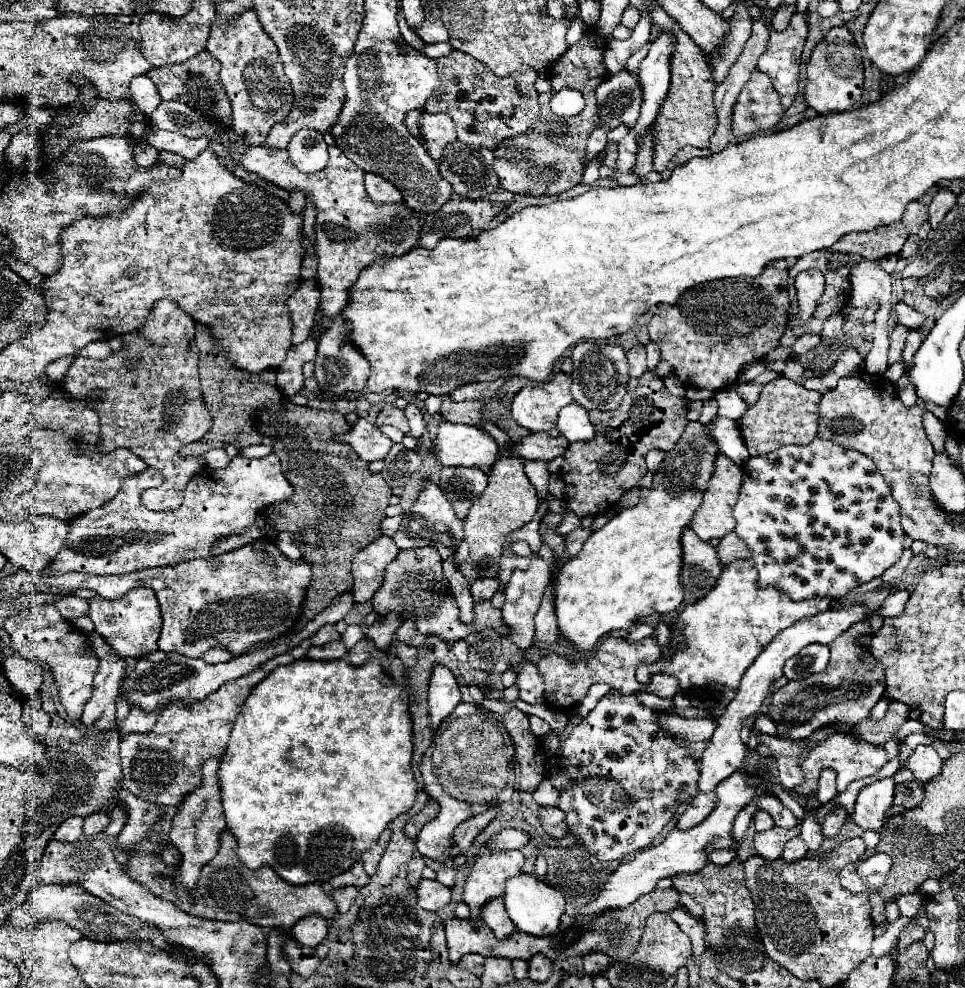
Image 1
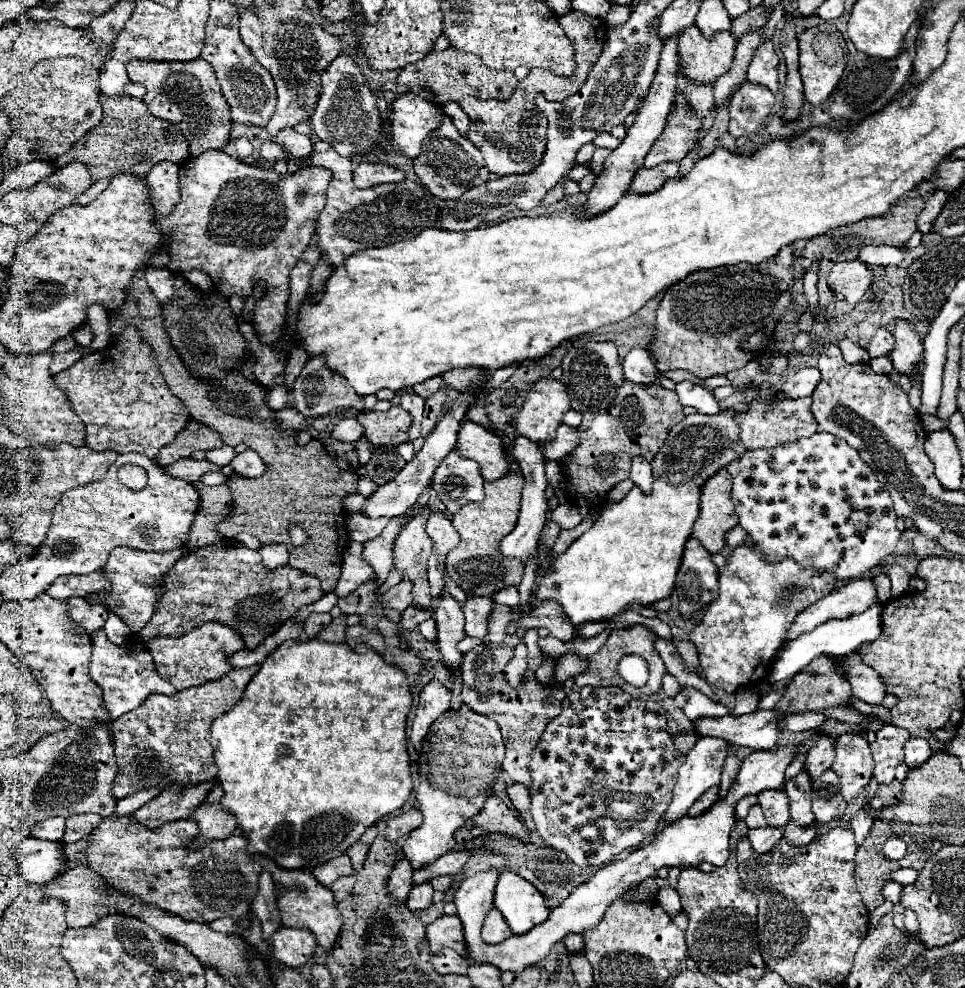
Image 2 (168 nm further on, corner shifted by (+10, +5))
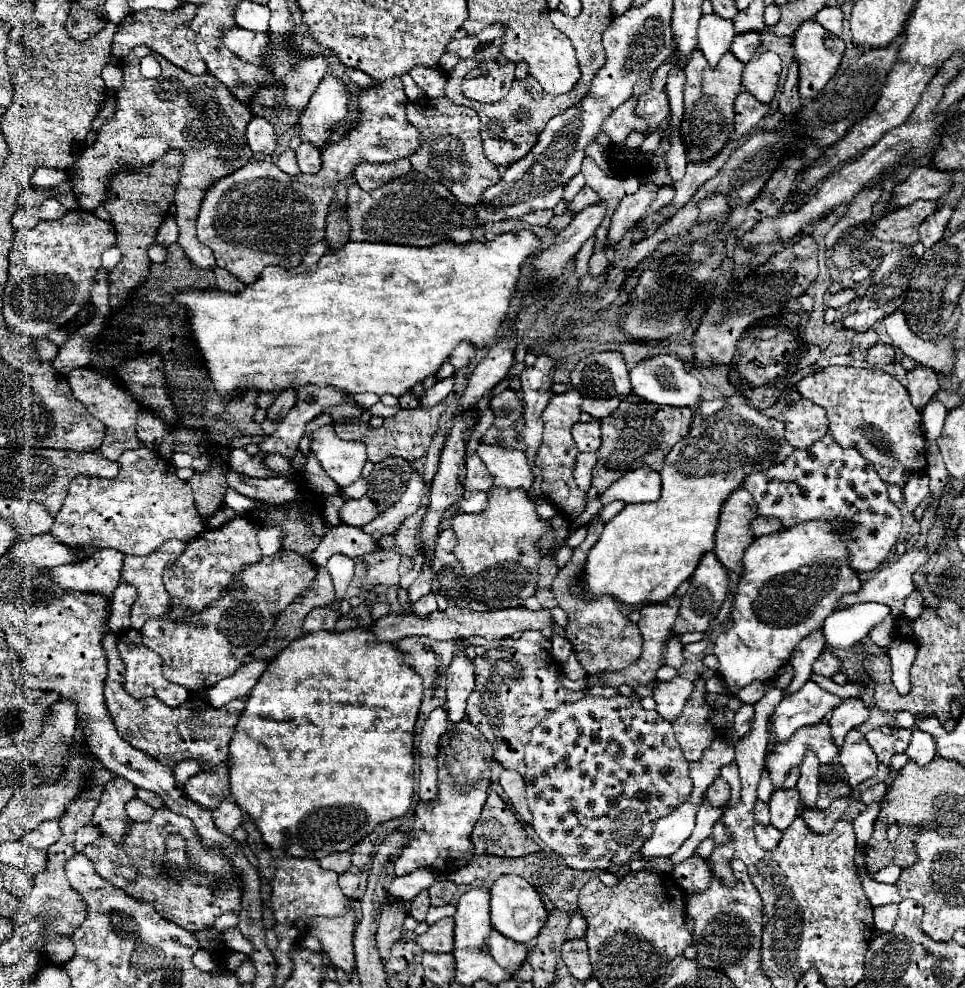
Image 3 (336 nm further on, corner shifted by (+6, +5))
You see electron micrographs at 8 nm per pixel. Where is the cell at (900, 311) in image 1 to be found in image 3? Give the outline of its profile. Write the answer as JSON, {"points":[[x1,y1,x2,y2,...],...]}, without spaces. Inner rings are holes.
{"points":[[916,364,912,370,908,370,906,378,908,378,906,388,910,390,910,398,916,408,922,408,938,392,936,374,932,368,924,364]]}

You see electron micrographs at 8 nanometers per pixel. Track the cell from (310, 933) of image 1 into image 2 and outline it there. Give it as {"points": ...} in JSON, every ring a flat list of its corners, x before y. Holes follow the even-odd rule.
{"points":[[278,928,272,936,272,958,278,960,284,968,302,968,310,962,316,948,316,938,308,930,296,928]]}

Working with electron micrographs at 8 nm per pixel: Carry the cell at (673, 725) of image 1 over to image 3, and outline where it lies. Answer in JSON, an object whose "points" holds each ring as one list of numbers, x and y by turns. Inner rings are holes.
{"points":[[808,680,798,692,784,696,772,712,770,732,774,742,786,742,798,728,822,722,840,702,840,696,830,694]]}

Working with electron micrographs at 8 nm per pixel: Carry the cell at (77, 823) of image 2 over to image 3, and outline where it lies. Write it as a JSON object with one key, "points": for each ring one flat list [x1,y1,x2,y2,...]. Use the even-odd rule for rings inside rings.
{"points":[[84,826,84,828,76,830,76,840,74,840,74,850,76,850,76,852,82,852,82,848,84,848,86,844,94,842,94,840,96,840,98,836,100,836,100,832,98,832,98,828,94,828,94,826]]}

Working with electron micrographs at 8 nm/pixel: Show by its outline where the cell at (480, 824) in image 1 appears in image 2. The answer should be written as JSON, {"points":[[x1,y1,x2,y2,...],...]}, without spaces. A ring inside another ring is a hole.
{"points":[[490,796,486,800,482,812,478,814,478,838,486,836,490,832,506,834,506,836,516,838,526,844,530,842,528,830,522,826,518,816,498,796]]}

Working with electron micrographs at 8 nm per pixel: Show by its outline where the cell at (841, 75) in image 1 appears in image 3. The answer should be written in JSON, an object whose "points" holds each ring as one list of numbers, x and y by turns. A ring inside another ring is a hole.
{"points":[[808,20,804,22,796,32,794,32,794,58,798,60,800,64,800,82,798,82,798,92,802,98,806,100,812,100,816,98,824,86,832,80,832,76,836,74,840,62,842,62,842,56,844,56,844,50,846,50,846,44,842,38,830,34,822,24,818,24,816,20]]}

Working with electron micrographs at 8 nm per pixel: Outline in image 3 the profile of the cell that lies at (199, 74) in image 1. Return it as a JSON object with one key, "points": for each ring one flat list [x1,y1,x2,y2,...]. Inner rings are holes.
{"points":[[138,46,138,48,134,48,134,50,130,50,130,54,124,58,124,62,122,62,122,74,124,74,124,86,122,86,122,90,120,92,116,92,116,100,118,100,118,108,116,108,116,114,102,126,102,130,100,130,100,134,98,134,98,140,92,144,92,146,88,146,86,150,84,150,84,154,80,156,80,160,76,162,76,178,70,178,70,182,74,184,74,194,76,194,76,198,78,198,78,204,80,204,80,208,82,210,88,210,88,212,94,212,94,208,102,202,102,198,106,196,106,186,108,186,108,176,114,172,114,170,118,170,118,168,124,168,124,166,128,166,128,168,140,168,142,164,150,164,150,162,154,162,154,160,160,160,160,156,162,156,162,152,166,152,166,148,168,146,174,146,174,148,182,148,184,150,184,164,182,164,182,170,180,170,180,180,178,180,178,190,176,190,176,194,174,194,174,204,176,204,176,208,178,208,178,214,176,214,176,224,178,224,178,228,180,228,180,238,178,238,178,244,184,248,184,254,186,254,186,258,196,266,196,268,202,268,202,270,214,270,216,268,216,262,214,262,214,254,210,252,210,248,206,248,204,244,200,244,198,240,196,240,196,236,194,236,194,220,196,220,196,216,198,216,198,208,200,208,200,202,202,202,202,192,210,186,210,184,214,184,214,180,218,180,218,178,222,178,222,176,228,176,230,172,234,172,234,170,238,170,238,168,242,168,242,164,248,164,250,160,252,160,252,150,248,148,248,142,246,142,246,126,248,126,248,122,252,120,252,114,250,114,250,108,248,106,244,106,242,102,238,102,230,92,228,92,228,88,216,78,216,76,212,76,212,74,200,74,200,76,196,76,196,74,190,74,190,72,186,72,186,70,182,70,182,68,178,68,178,66,174,66,174,64,170,64,168,60,160,60,160,66,162,66,162,74,156,78,156,80,146,80,142,74,140,74,140,60,144,58,144,56,148,56,148,54,154,54,154,52,150,52,150,48,146,48,146,46]]}

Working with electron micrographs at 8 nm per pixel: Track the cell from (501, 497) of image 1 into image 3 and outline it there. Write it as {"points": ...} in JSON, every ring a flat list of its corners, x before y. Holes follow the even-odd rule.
{"points":[[492,488,488,496,488,508,478,514,456,512,452,516,452,530,458,538,454,556,462,564,468,580,468,596,486,608,510,608,522,606,522,600,534,594,538,580,536,540,544,534,546,520,538,518,536,504,528,494,506,488]]}

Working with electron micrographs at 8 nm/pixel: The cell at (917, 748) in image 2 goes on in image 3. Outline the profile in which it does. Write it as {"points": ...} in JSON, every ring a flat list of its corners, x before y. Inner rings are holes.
{"points":[[914,730,914,732,912,732,912,742,910,742,906,754,908,754,910,760,914,760,918,766,930,764,932,758,936,756,936,748,934,748,932,736,926,734,926,732,922,732,922,730]]}

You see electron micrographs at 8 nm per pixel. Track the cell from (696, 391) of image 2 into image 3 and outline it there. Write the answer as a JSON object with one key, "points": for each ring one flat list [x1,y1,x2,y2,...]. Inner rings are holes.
{"points":[[658,354,658,356,648,356,640,360,632,370,630,370,630,382,632,382,632,392,638,394,644,400,650,400,654,404,670,404,670,406,694,406,702,402,702,390,704,386,700,380,684,368,684,362,674,356,674,354]]}

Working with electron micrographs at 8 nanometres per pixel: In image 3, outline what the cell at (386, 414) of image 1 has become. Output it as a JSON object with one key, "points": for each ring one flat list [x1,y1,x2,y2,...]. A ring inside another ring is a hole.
{"points":[[440,402,432,410,414,408,414,410,400,410,396,416,386,418,382,426,364,430,364,442,368,448,370,462,382,462,386,456,402,456,404,460,418,460,426,454,432,434,438,428,438,418,444,412,444,404]]}

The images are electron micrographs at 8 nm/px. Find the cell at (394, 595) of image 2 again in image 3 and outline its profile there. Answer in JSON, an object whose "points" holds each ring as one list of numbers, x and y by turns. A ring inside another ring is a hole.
{"points":[[428,566,422,568,420,576,408,586,406,594,408,594,408,602,416,602,420,596,430,592,430,584,432,584,432,570]]}

